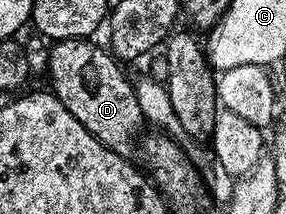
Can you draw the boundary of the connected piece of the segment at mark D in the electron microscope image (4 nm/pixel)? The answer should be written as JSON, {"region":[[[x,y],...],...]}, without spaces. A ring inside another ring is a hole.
{"region":[[[87,38],[52,42],[48,50],[48,78],[52,81],[51,93],[56,99],[110,152],[131,159],[137,153],[140,125],[145,125],[143,112],[133,81],[124,75],[125,67],[103,45],[95,46]]]}

